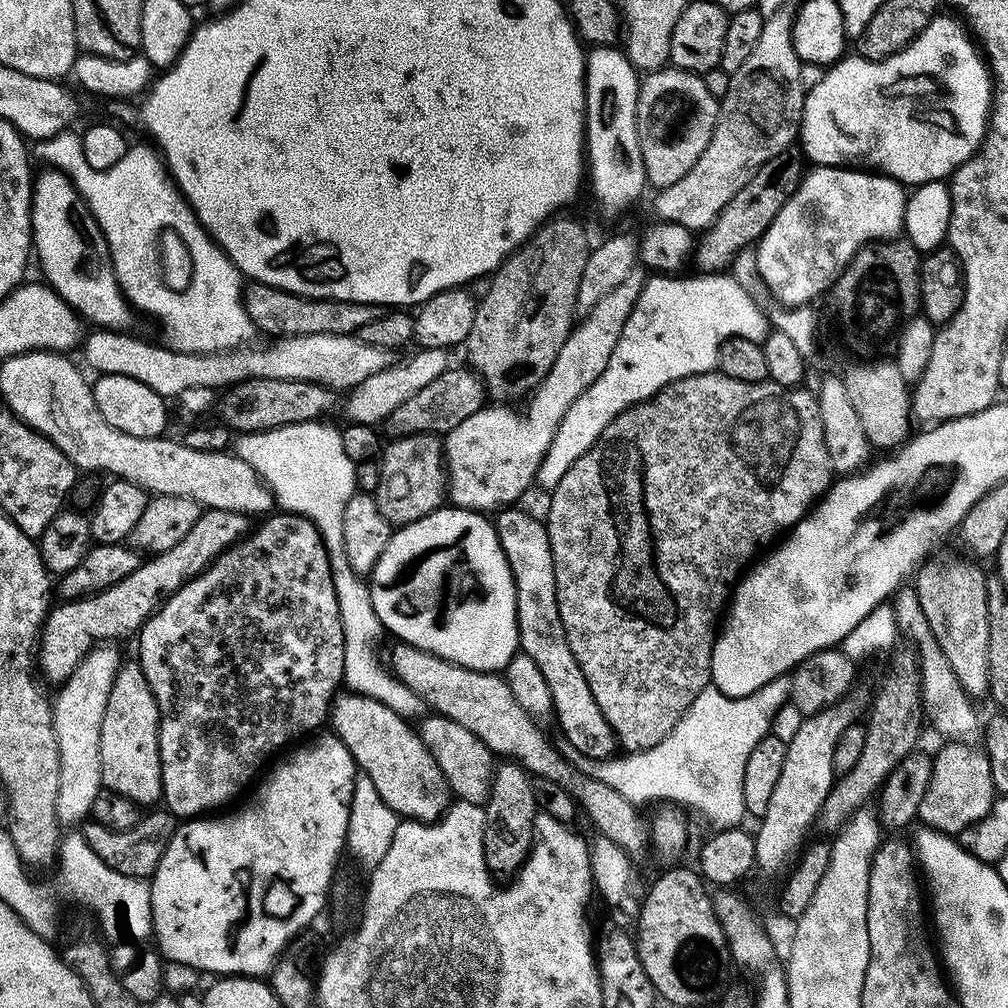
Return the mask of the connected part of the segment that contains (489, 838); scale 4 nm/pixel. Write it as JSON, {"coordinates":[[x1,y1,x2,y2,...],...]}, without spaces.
{"coordinates":[[497,763,492,774,490,794,483,809,484,857,488,871,497,877,511,877,519,872,532,851,532,820,538,811,533,777,521,764]]}

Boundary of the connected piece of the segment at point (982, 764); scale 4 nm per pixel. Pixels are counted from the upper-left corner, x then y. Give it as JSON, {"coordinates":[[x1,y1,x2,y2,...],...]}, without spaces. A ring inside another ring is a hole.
{"coordinates":[[948,742,943,746,945,748,938,749,932,756,930,786,926,786,926,795,918,806,918,820,923,827,956,838,962,830,986,818,998,793,990,774,988,755,979,747,955,742]]}

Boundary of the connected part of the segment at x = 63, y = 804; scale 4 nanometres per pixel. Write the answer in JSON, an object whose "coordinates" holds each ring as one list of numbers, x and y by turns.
{"coordinates":[[97,646,84,657,74,674,54,696,52,725,58,738,60,751,60,781,56,816,61,825,79,825,89,819,94,798,98,798,100,782,100,755,98,742,102,730,102,714,106,710,106,698,110,698,110,686,120,669,122,657,112,646]]}

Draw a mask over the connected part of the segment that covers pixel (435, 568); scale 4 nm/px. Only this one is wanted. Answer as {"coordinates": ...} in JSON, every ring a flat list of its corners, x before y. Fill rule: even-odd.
{"coordinates":[[441,506,435,512,426,514,426,518,422,518,418,522,410,522,397,527,393,531,386,550,382,550,382,558,378,558,378,562,370,574,370,579,367,581,367,586,372,605,376,611,376,617,379,618,381,625,387,631,389,628,396,635,395,639,397,641,407,642,410,646,420,648,423,652,430,652,437,647,435,645,437,636,440,639,440,648,437,647,435,649,438,658,448,660,452,664,457,664,470,670,495,672,497,674,503,673,509,662,518,654,520,635,518,634,518,622,516,621,516,587,514,586,514,578,510,574,510,566,506,562,506,554,502,554,502,546,498,542,498,534,493,521,487,515,479,512,469,512,467,508]]}

